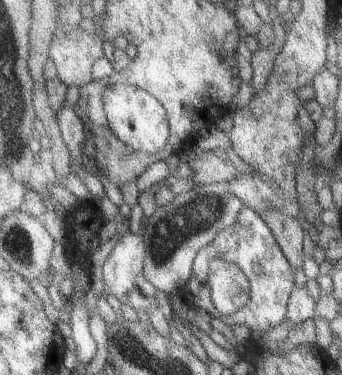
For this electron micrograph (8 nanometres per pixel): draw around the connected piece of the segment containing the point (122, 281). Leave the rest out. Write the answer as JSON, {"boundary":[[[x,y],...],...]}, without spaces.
{"boundary":[[[139,231],[137,234],[128,232],[122,235],[117,243],[111,249],[111,252],[102,265],[103,276],[103,294],[113,295],[118,303],[128,305],[136,311],[141,311],[145,315],[149,314],[149,309],[157,305],[155,299],[156,290],[146,284],[141,277],[141,267],[143,266],[144,249],[142,233]]]}

